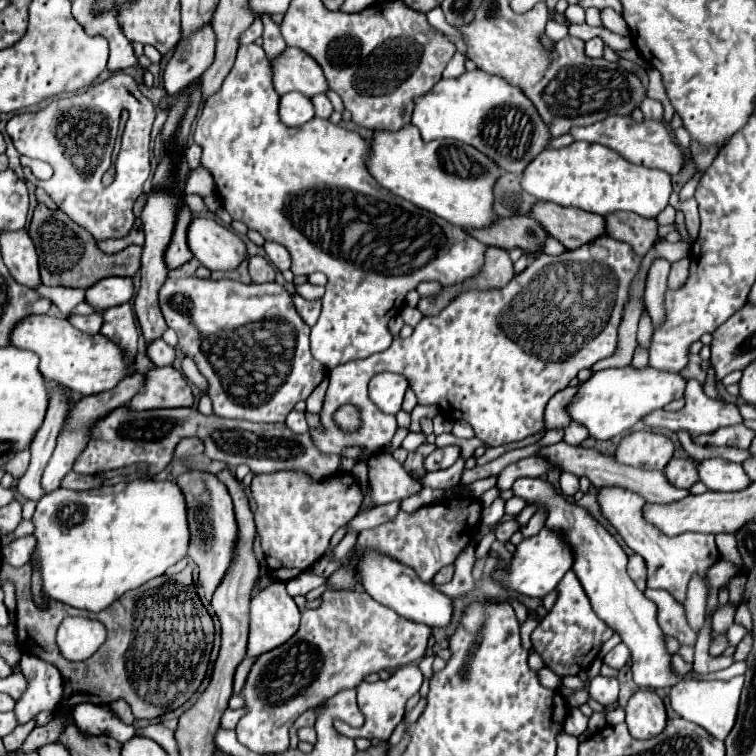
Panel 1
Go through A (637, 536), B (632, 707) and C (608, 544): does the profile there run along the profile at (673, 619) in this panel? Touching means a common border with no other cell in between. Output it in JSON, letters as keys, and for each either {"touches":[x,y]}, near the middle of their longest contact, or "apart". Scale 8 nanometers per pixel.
{"A":{"touches":[666,591]},"B":"apart","C":{"touches":[656,613]}}

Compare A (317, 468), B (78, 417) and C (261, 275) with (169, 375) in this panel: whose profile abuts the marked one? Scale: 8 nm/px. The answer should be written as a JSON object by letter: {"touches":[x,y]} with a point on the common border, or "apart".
{"A":{"touches":[158,408]},"B":{"touches":[139,390]},"C":"apart"}

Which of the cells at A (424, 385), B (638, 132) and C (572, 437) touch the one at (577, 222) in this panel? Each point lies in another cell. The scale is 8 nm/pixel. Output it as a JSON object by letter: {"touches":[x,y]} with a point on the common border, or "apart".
{"A":{"touches":[586,243]},"B":"apart","C":"apart"}

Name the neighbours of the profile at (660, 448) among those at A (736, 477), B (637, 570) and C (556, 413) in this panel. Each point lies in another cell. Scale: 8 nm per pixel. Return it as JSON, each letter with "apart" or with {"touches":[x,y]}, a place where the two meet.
{"A":"apart","B":"apart","C":"apart"}

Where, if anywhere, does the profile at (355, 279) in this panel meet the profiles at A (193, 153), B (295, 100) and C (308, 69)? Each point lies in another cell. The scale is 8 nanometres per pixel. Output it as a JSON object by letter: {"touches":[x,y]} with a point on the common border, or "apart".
{"A":{"touches":[200,152]},"B":{"touches":[284,123]},"C":{"touches":[271,79]}}

